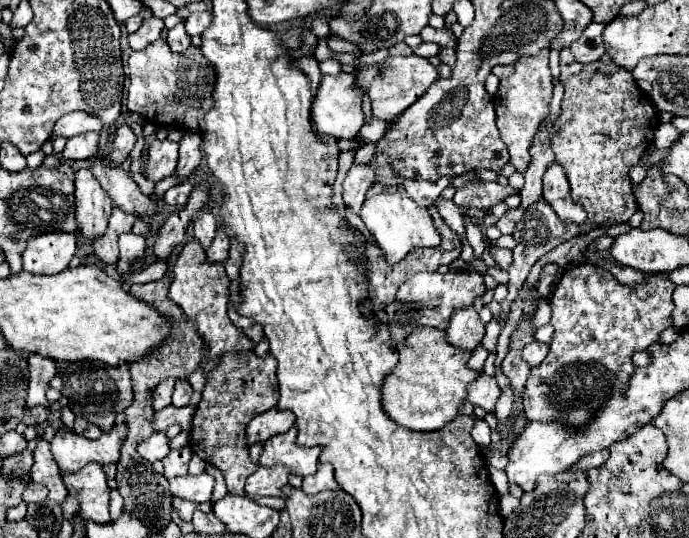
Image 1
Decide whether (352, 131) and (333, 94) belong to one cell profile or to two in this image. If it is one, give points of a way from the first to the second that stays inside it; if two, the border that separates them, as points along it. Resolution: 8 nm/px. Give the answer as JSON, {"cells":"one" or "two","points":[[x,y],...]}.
{"cells":"one","points":[[338,113]]}

